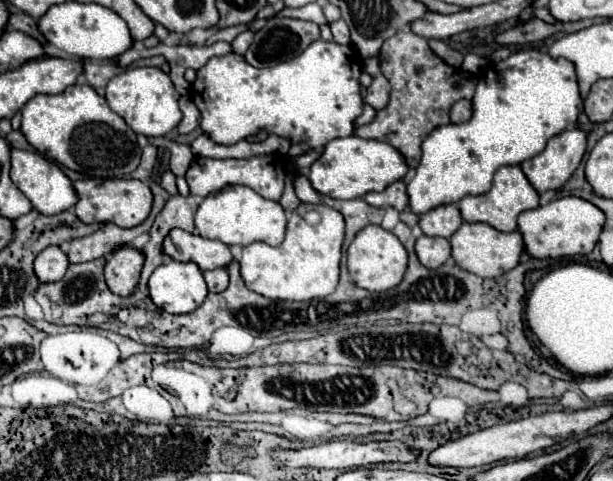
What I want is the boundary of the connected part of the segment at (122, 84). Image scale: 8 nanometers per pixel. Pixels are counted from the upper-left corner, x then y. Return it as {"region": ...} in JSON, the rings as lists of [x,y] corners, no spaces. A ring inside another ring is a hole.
{"region":[[[126,68],[118,76],[114,76],[106,86],[108,106],[120,114],[126,124],[144,136],[166,136],[170,134],[178,122],[182,120],[182,112],[178,108],[178,92],[166,72],[160,68]]]}

